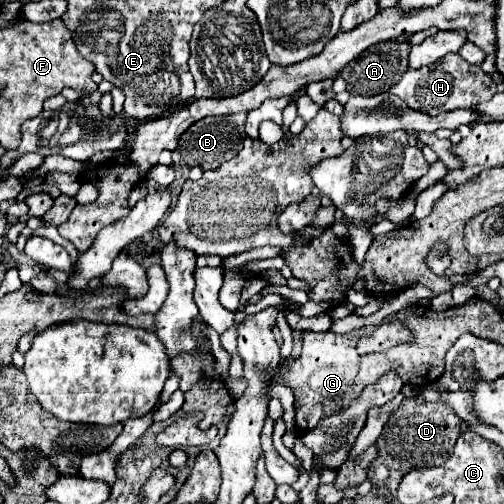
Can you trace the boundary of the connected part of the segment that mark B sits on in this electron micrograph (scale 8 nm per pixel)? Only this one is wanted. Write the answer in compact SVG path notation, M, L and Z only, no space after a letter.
M230 114L230 116L206 116L200 122L192 124L178 142L178 148L172 152L174 164L180 166L200 166L202 170L214 170L222 162L230 160L238 154L244 142L244 118L246 114Z

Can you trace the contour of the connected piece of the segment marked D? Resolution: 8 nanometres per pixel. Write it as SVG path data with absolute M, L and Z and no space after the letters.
M422 396L406 398L402 400L400 408L392 414L392 418L382 430L382 436L378 438L380 456L372 462L368 480L376 488L388 488L390 494L394 494L402 476L408 474L410 470L444 464L448 456L452 456L454 444L460 434L462 434L462 418L454 414L450 406L426 402Z

